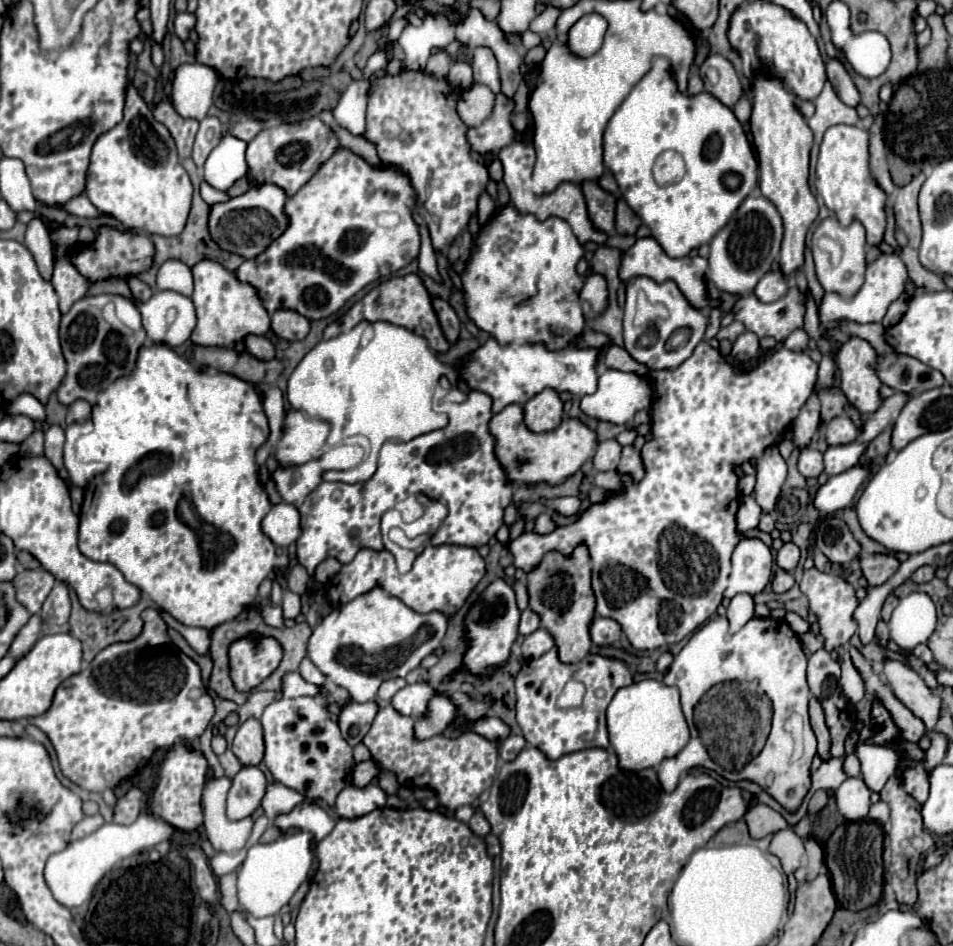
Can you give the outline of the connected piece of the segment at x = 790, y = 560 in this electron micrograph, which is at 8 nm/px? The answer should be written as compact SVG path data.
M785 543L777 553L777 565L785 571L795 571L799 563L799 547L795 543Z

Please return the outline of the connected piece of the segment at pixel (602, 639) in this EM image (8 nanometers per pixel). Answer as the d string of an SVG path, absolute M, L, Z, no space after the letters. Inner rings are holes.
M593 617L589 633L591 633L591 641L595 645L613 645L615 641L621 639L619 623L613 619L607 619L607 617Z

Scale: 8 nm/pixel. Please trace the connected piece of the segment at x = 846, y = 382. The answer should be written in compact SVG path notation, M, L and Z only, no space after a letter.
M851 337L835 355L835 363L841 371L841 391L863 415L875 413L883 401L879 395L881 379L877 377L875 359L873 347L859 337Z

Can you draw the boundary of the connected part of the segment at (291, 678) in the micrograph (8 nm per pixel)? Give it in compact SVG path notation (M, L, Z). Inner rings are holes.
M297 671L287 673L283 677L283 687L281 687L283 697L303 697L303 695L311 695L311 697L319 697L321 695L321 687L307 683Z

